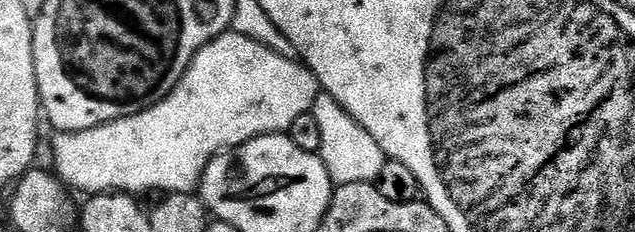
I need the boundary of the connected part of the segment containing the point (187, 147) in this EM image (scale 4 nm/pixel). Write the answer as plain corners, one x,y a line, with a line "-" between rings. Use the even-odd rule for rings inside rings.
224,32
212,38
211,41
205,43
202,48
200,48
195,53
195,58
188,64
186,72
183,74
182,80
171,89
169,94
166,94
162,100
155,103
155,105
150,106
147,110
143,110
139,114
130,114
129,116
125,116
124,118
118,118
117,120
113,120
112,122
106,122
105,124
101,124
97,128
89,128
88,130
82,130
79,134
77,132
69,132
68,134
64,134
62,132
56,133
54,136
55,139
51,142
51,158
55,161
55,167
53,167
54,173
58,175
60,179
68,187
74,188
76,186
79,190
84,190
84,195
90,196
93,194
105,194
108,192
126,192
132,196
139,196
142,195
142,190
163,190
159,191
162,192
164,195
169,194
190,194
192,192
198,191
199,188
199,181
203,179
203,173
205,172
205,168
209,163
211,163
212,158
216,158
218,154
222,154
225,150
233,150
235,147
240,146
241,144
245,144
249,140
253,140
254,138
260,138
261,136
265,136
266,134
282,134
284,132
290,131
291,125
293,124
293,120
297,120
297,116
301,116
302,114
309,114
312,113
313,107
320,97
321,94
321,87
319,82
315,78
315,73
312,72
310,68
304,66
302,61
296,60
294,57
286,58
285,56
281,56
277,52
273,52
269,48
265,48
265,44
257,44
257,40
249,40
249,36
241,36
240,34
234,32

